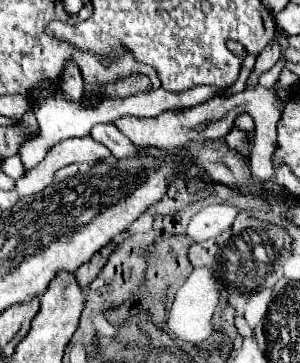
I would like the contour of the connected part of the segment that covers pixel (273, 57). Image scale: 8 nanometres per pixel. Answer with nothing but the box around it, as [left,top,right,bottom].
[247,29,283,87]

